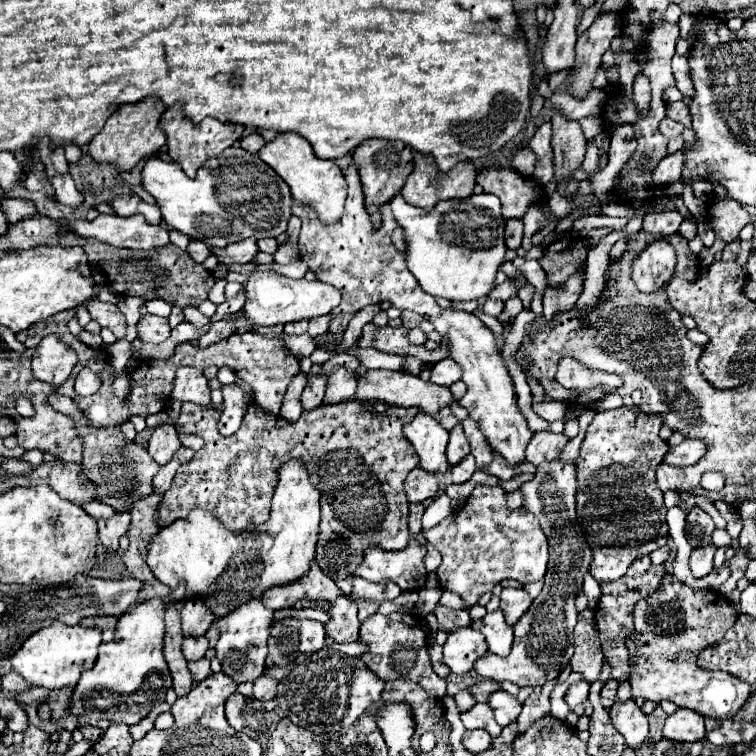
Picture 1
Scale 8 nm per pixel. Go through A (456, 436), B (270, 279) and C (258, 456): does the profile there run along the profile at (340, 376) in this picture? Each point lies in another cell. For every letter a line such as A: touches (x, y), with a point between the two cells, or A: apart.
A: apart
B: apart
C: touches (338, 402)

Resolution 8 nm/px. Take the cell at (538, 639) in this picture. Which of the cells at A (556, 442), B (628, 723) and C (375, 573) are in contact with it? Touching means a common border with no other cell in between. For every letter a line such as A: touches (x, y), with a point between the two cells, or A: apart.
A: touches (547, 460)
B: apart
C: apart

